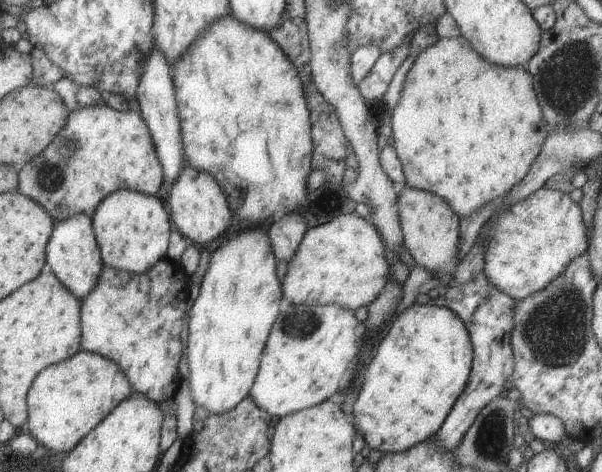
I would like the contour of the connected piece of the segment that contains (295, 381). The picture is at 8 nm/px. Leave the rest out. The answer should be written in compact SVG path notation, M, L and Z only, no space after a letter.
M282 301L280 313L262 352L259 370L249 394L261 410L276 420L289 413L318 405L328 398L336 398L349 373L355 367L361 348L361 328L362 323L356 318L354 311L341 305L307 306Z

